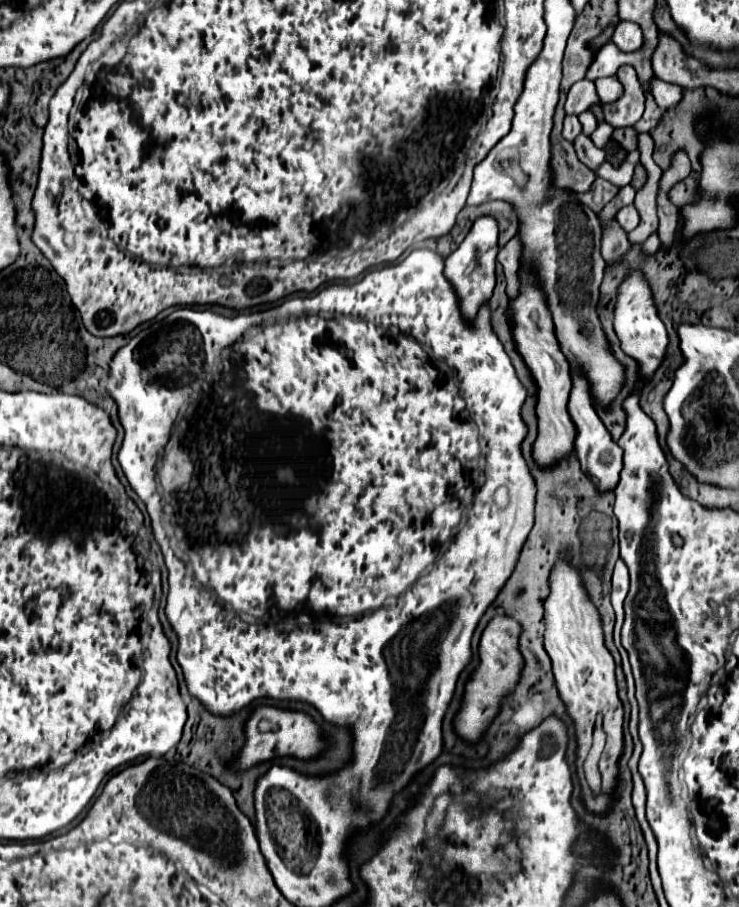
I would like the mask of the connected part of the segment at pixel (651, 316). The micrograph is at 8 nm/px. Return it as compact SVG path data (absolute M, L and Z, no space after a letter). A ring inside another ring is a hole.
M632 271L630 277L620 285L616 311L614 311L614 329L622 341L622 349L640 363L642 377L650 377L664 359L668 335L666 335L664 323L660 321L660 317L656 313L656 307L654 307L652 295L650 295L650 287L648 287L642 271Z

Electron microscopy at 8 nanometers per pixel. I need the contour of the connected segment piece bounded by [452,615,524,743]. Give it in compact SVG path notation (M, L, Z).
M496 615L484 629L478 645L478 667L470 673L470 679L464 687L462 705L458 709L458 715L454 715L454 731L468 743L478 743L494 721L494 715L498 715L498 707L502 707L502 699L514 691L518 685L518 679L522 675L522 653L518 651L518 637L522 629L514 617L508 615Z

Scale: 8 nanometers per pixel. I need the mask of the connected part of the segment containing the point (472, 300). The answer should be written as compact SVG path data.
M480 217L460 247L446 259L444 275L450 279L454 291L458 291L458 299L462 299L462 315L466 319L474 319L478 315L478 307L488 303L496 285L496 255L498 255L498 225L492 217Z

